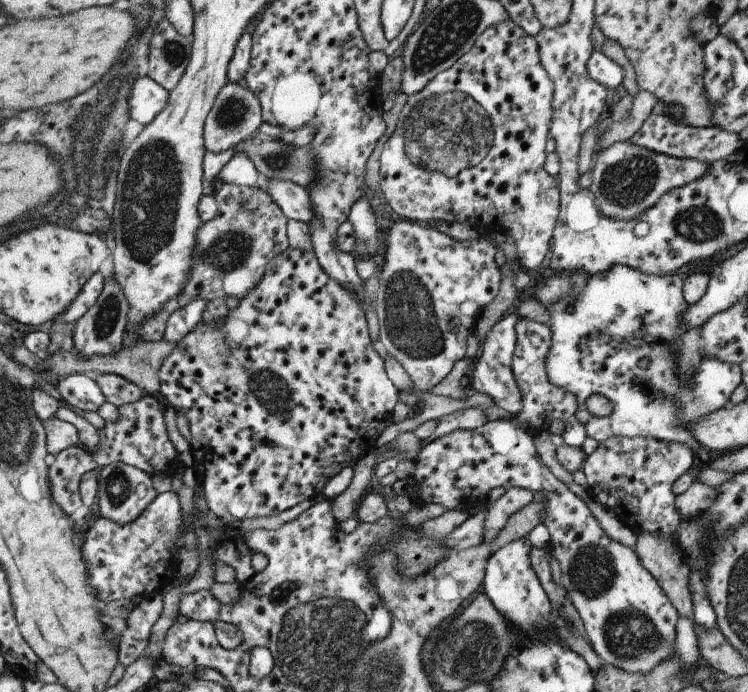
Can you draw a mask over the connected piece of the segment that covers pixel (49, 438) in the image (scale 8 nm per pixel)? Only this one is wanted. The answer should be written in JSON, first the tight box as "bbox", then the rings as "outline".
{"bbox":[42,416,78,457],"outline":[[[56,416],[42,422],[46,441],[46,452],[54,457],[71,446],[78,445],[78,437],[71,422],[61,420]]]}

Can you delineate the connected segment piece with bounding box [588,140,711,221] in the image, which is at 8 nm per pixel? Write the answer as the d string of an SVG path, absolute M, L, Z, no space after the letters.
M628 140L617 142L593 155L589 171L591 185L588 190L594 195L596 208L605 217L629 221L641 215L670 189L702 178L708 172L710 164L656 154L635 147Z

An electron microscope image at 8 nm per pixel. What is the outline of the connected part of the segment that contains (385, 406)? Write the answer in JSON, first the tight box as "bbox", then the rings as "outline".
{"bbox":[158,248,399,524],"outline":[[[287,248],[267,262],[258,284],[239,300],[237,308],[229,311],[225,319],[211,324],[201,322],[185,334],[167,356],[158,371],[158,392],[175,412],[187,420],[191,432],[191,440],[188,443],[192,457],[191,468],[197,485],[204,491],[207,509],[217,519],[231,524],[243,519],[274,516],[303,500],[316,501],[322,497],[325,484],[339,470],[351,467],[363,454],[371,450],[378,435],[392,423],[392,410],[399,400],[399,392],[387,378],[384,362],[379,359],[369,341],[362,303],[363,298],[353,297],[323,273],[311,251]]]}

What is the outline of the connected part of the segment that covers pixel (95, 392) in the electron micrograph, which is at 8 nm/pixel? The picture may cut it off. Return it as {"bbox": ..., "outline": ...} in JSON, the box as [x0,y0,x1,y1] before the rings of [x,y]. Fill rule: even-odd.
{"bbox":[55,373,106,412],"outline":[[[71,373],[57,382],[55,388],[63,407],[71,405],[75,410],[96,412],[106,402],[91,374]]]}

